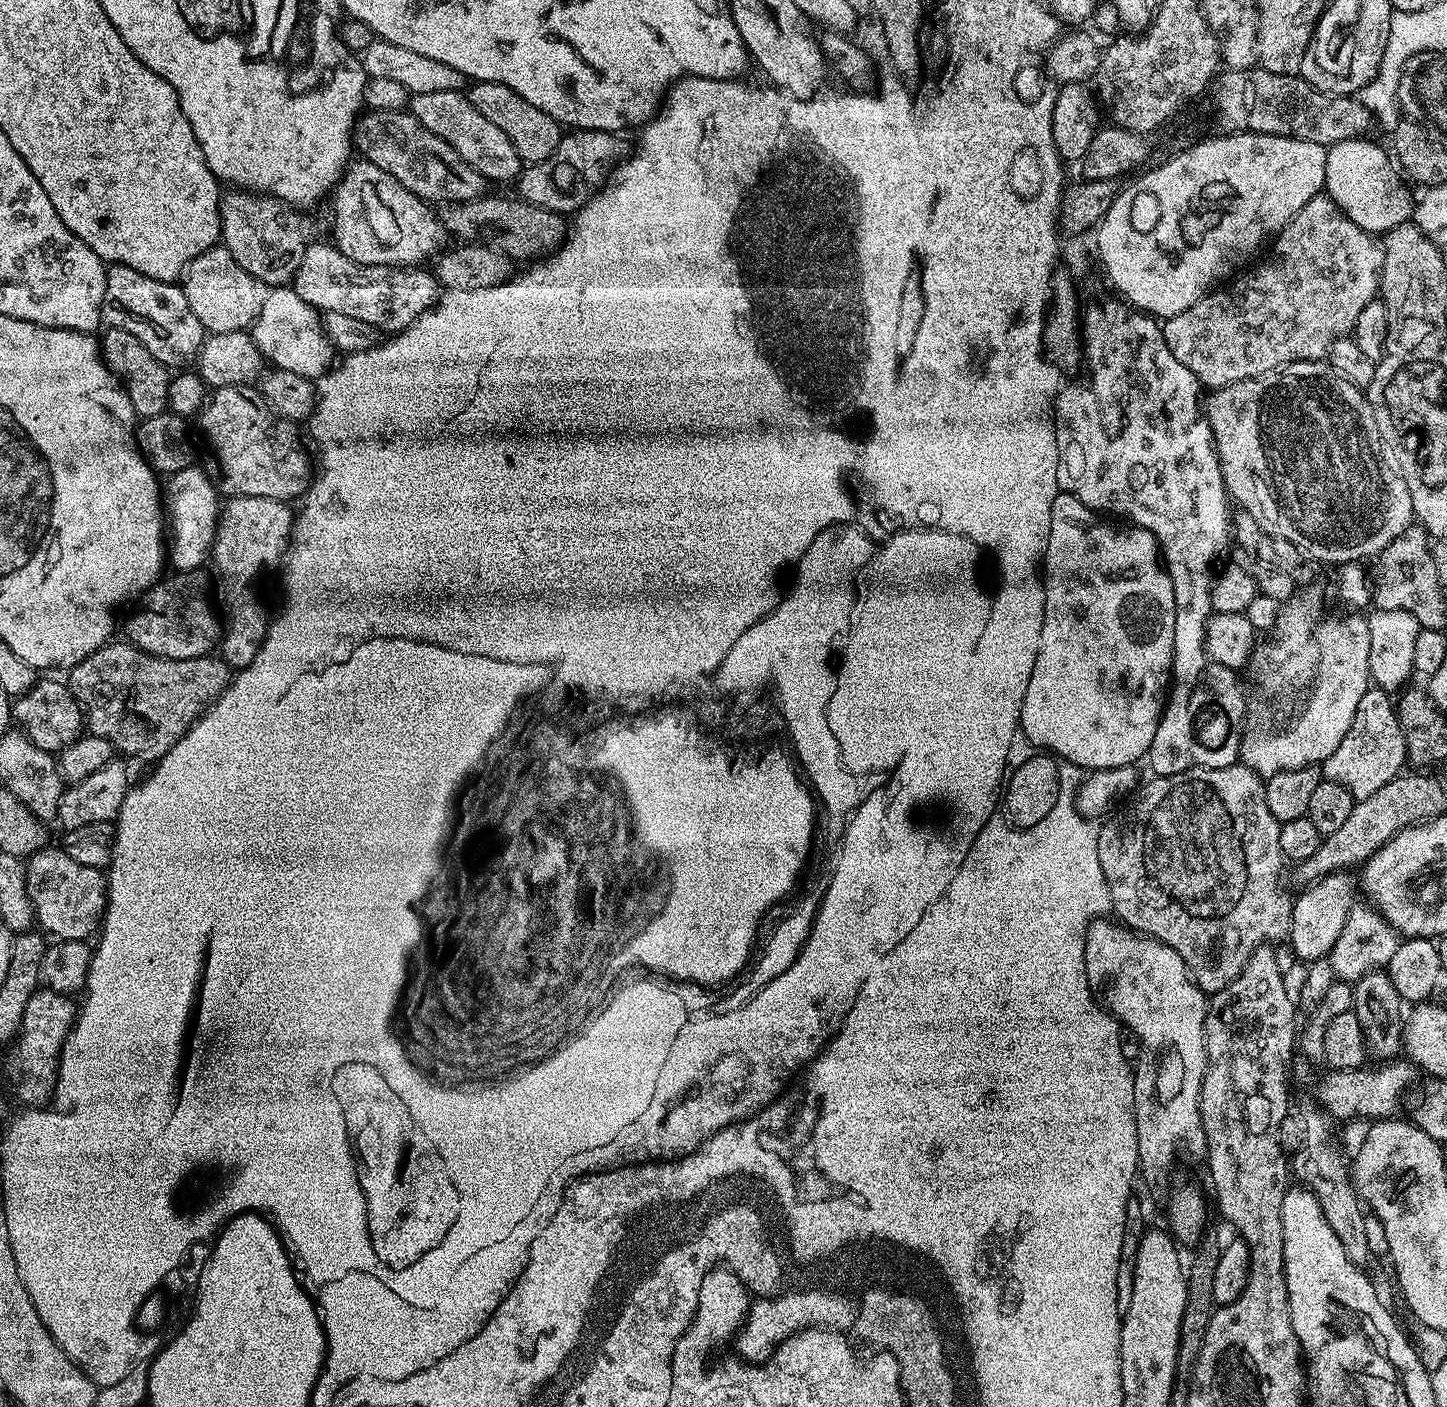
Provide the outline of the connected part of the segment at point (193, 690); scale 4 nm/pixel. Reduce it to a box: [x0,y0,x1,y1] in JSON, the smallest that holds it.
[66,642,230,762]

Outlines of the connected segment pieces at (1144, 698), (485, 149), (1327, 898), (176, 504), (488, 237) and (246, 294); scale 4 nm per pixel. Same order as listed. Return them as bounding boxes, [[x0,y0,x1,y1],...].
[[1020,490,1174,770],[410,90,522,181],[1287,870,1358,962],[166,466,222,572],[438,194,566,262],[182,246,270,334]]

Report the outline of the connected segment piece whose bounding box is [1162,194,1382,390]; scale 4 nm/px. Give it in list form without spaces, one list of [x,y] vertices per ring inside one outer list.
[[[1327,194],[1310,198],[1310,202],[1306,202],[1306,206],[1298,210],[1298,214],[1271,241],[1271,248],[1269,260],[1237,275],[1224,286],[1229,288],[1213,290],[1194,302],[1190,310],[1182,310],[1182,314],[1174,314],[1163,321],[1170,354],[1195,374],[1205,389],[1215,390],[1234,382],[1263,378],[1290,362],[1324,360],[1332,341],[1347,337],[1358,322],[1358,314],[1362,314],[1370,301],[1377,299],[1381,241],[1374,238],[1373,233],[1356,226]]]

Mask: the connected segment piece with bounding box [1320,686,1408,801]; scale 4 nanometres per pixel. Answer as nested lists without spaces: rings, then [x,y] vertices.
[[[1369,687],[1368,692],[1362,696],[1355,710],[1354,721],[1350,729],[1346,730],[1346,735],[1339,742],[1338,747],[1330,757],[1320,765],[1321,777],[1325,780],[1338,782],[1350,790],[1350,794],[1357,800],[1369,798],[1370,794],[1375,794],[1380,786],[1385,786],[1392,779],[1401,775],[1402,769],[1408,760],[1407,742],[1404,739],[1404,732],[1398,720],[1397,705],[1393,697],[1382,688]]]

